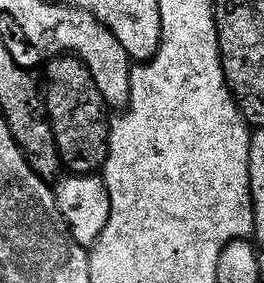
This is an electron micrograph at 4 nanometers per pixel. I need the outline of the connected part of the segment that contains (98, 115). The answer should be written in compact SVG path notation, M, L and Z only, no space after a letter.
M56 54L49 59L44 78L46 116L56 140L61 165L71 174L101 171L110 139L108 105L96 88L92 73L75 54Z

